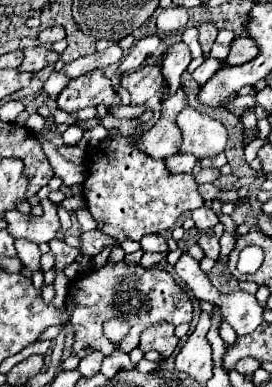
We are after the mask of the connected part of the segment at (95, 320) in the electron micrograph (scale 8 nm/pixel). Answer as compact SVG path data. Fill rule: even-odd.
M125 260L117 264L105 264L99 270L89 270L89 268L83 270L79 278L69 282L65 308L71 316L69 322L75 332L73 354L77 358L85 358L93 350L99 350L105 356L109 356L113 350L131 352L133 348L137 348L141 332L147 330L149 326L155 326L161 322L179 326L183 322L191 322L193 318L193 306L171 274L155 266L143 268L141 264L125 262ZM111 318L121 318L129 324L129 332L119 344L111 342L103 334L103 324L105 320L111 320Z

